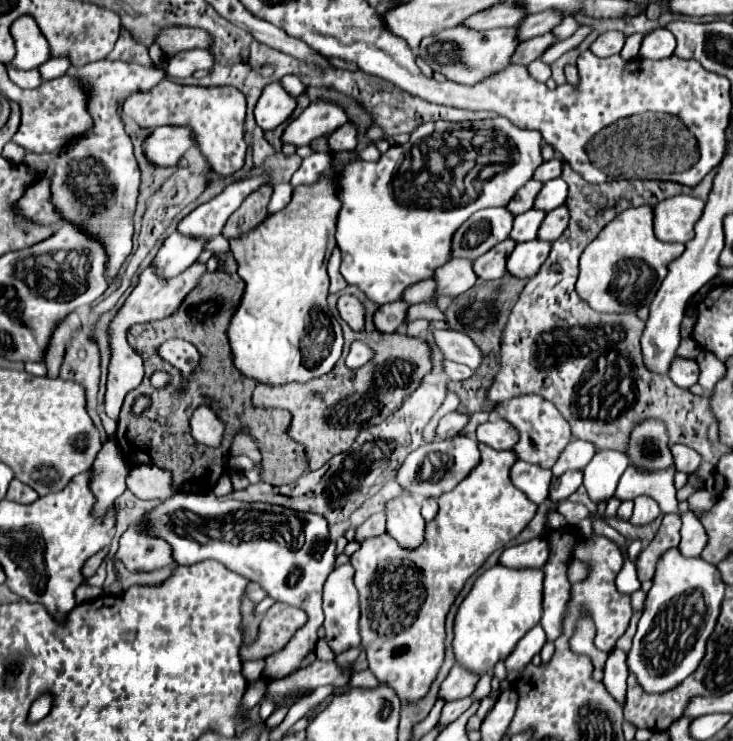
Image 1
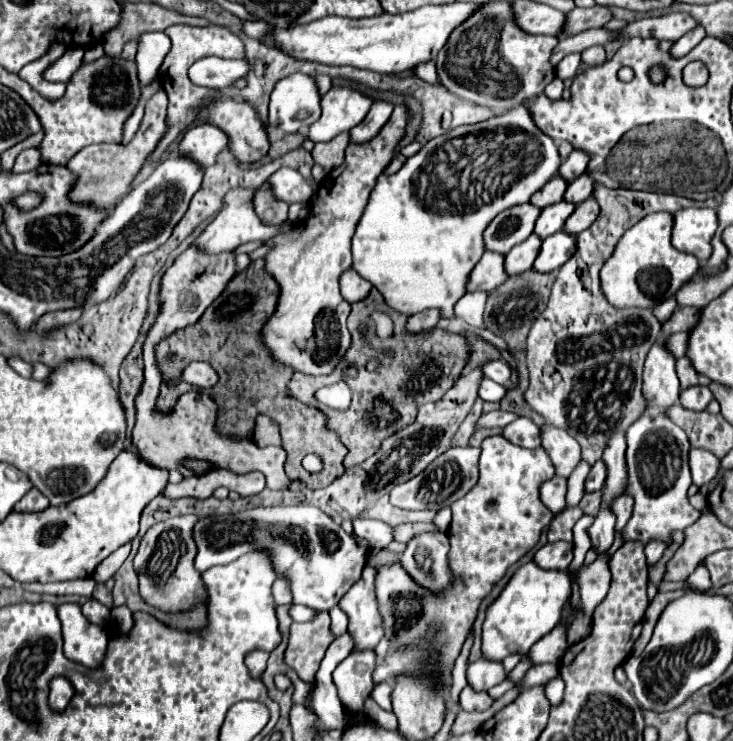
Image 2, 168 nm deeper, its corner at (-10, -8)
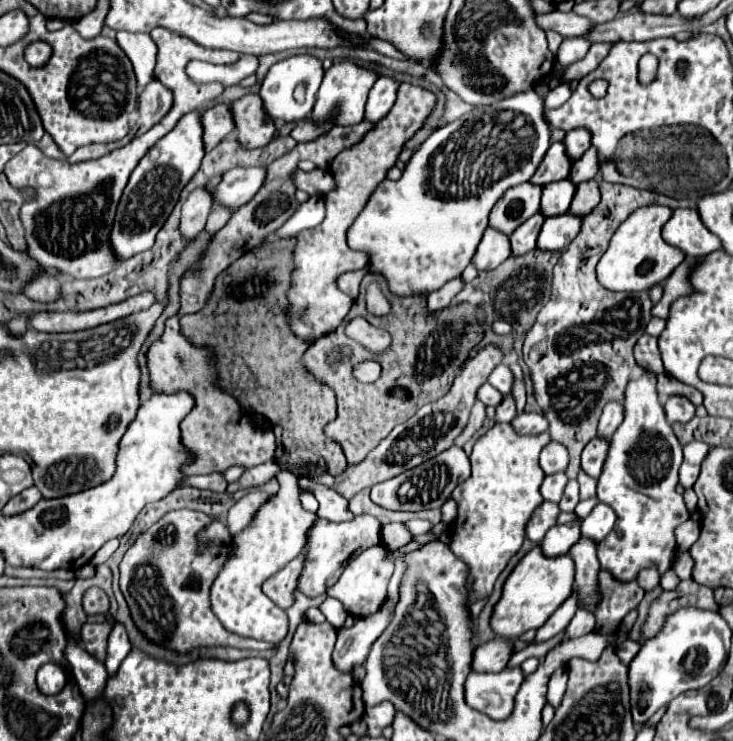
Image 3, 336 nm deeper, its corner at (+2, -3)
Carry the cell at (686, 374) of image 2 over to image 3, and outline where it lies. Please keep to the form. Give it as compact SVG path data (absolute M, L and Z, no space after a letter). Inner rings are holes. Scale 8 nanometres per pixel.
M660 373L658 375L658 393L660 395L682 395L682 397L686 397L686 399L690 399L696 407L702 403L702 395L700 395L700 391L696 391L694 387L690 387L690 385L684 385L684 383L680 383L680 381L676 381L674 377L670 377L668 373Z

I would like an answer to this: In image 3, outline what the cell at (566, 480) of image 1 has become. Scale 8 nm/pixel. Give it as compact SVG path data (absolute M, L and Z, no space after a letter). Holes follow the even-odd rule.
M594 437L582 451L582 469L598 479L600 473L602 473L602 465L604 465L604 459L606 459L606 453L608 453L608 447L610 447L610 441L608 439L598 439Z

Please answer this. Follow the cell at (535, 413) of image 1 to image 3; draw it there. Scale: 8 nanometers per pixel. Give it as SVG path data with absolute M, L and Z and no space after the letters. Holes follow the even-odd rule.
M550 441L540 453L540 467L546 475L564 471L568 467L568 451L560 443Z

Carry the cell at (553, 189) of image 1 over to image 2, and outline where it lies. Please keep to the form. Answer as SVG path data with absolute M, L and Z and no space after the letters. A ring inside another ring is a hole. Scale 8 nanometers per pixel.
M588 174L578 176L576 180L572 180L572 182L568 184L568 188L566 188L566 192L564 192L564 200L572 202L572 204L580 204L580 202L588 200L590 194L592 194L592 184L594 184L594 182L592 182L592 178L590 178Z

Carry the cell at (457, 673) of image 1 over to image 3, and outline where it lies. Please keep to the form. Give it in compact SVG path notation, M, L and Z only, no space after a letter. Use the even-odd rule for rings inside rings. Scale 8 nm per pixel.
M494 637L486 643L480 643L474 651L474 661L472 661L472 669L480 671L480 673L498 673L502 669L506 669L508 659L512 657L514 647L512 647L512 639L500 639Z

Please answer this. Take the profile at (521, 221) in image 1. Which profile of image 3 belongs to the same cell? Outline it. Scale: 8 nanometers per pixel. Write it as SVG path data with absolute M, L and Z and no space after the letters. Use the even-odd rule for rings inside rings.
M562 179L562 181L556 181L556 183L544 185L540 213L546 215L546 217L568 213L574 193L576 193L576 185L570 179Z

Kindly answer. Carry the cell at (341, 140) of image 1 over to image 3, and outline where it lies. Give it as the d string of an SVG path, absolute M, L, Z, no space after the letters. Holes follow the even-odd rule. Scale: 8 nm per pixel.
M380 77L376 85L370 91L368 103L366 103L366 119L368 121L380 121L388 111L392 109L392 103L396 101L396 91L400 83L394 81L392 77Z

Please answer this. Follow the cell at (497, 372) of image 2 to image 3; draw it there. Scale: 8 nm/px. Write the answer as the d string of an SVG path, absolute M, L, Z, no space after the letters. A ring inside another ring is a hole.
M498 365L492 371L492 375L488 377L488 383L492 387L496 387L502 395L510 395L512 393L512 385L514 385L514 375L512 375L508 365Z

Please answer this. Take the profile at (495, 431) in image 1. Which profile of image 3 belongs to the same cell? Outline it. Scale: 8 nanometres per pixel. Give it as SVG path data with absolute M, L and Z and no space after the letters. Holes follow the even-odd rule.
M520 413L512 419L512 425L522 435L526 435L526 433L538 435L538 433L548 431L548 421L540 413Z

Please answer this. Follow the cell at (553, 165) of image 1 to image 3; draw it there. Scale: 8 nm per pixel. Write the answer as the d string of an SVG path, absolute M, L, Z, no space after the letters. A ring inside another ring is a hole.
M578 127L576 131L568 131L566 139L564 139L564 145L566 145L566 151L572 159L580 159L584 155L584 151L592 145L590 143L590 135L588 131L584 131L584 127Z

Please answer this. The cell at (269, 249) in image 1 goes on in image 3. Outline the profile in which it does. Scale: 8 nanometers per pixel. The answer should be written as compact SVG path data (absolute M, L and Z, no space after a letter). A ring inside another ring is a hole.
M402 83L398 89L398 99L392 111L378 121L378 125L364 137L362 143L352 149L344 149L330 165L330 173L336 179L336 191L328 193L326 199L326 219L322 225L298 233L298 245L294 251L294 273L292 287L288 291L290 315L288 323L298 337L314 343L318 337L334 331L346 313L352 307L352 299L336 287L336 279L352 269L362 269L368 265L368 255L364 251L354 251L346 243L346 231L360 215L368 203L372 191L380 181L386 179L386 173L396 165L400 151L406 141L424 125L428 115L436 105L436 95L428 89L422 89L412 83Z

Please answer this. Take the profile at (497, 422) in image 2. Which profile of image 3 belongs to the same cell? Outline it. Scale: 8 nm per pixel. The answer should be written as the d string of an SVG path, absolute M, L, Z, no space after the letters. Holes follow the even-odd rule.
M508 395L502 405L496 409L496 421L500 423L510 423L516 417L516 401L512 395Z

